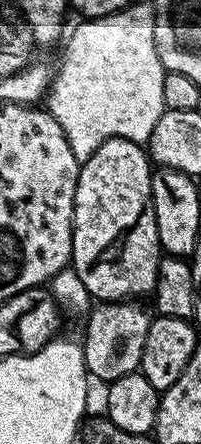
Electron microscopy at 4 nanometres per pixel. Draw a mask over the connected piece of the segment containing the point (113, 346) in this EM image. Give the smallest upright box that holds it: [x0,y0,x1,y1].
[82,301,153,385]

